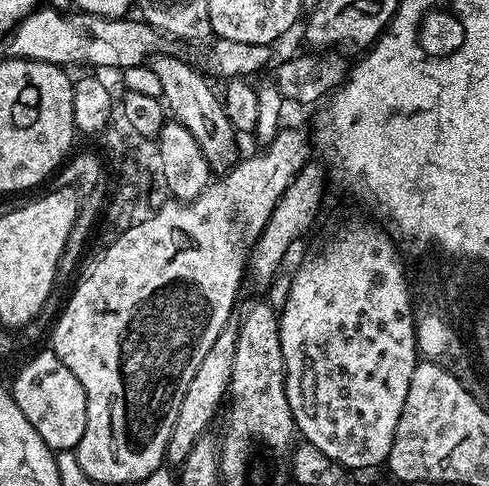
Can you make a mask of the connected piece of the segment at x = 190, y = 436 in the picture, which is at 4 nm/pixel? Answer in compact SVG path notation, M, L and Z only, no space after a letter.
M233 315L225 322L224 328L216 337L215 344L200 361L200 366L196 369L191 384L188 385L184 400L180 403L180 413L176 413L176 425L172 425L172 433L168 437L165 457L167 464L181 465L186 460L188 453L192 453L192 445L196 445L196 441L211 430L210 422L213 421L218 409L220 411L223 406L229 392L232 366L235 361L238 320L239 318Z

